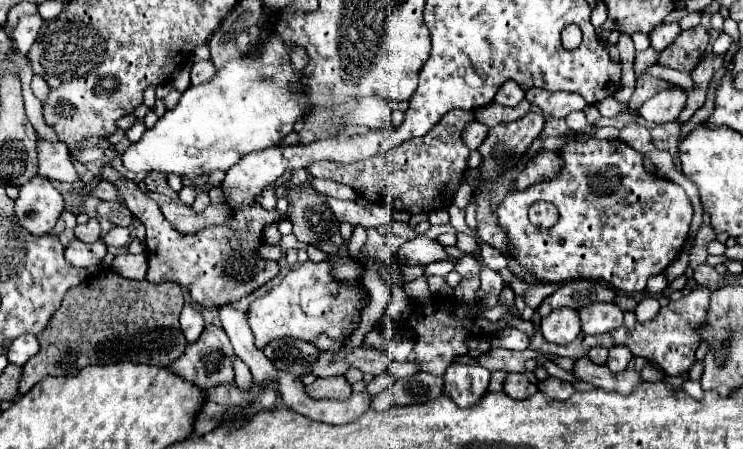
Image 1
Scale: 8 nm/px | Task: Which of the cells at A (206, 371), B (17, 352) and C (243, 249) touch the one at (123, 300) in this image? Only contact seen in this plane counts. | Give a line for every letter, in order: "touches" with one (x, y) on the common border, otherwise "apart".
A: touches (178, 357)
B: touches (36, 353)
C: touches (164, 281)

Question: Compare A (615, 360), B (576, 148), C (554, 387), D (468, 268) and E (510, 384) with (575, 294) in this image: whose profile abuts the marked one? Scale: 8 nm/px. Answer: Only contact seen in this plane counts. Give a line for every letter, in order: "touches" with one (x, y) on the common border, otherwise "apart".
A: apart
B: touches (593, 279)
C: apart
D: apart
E: apart

